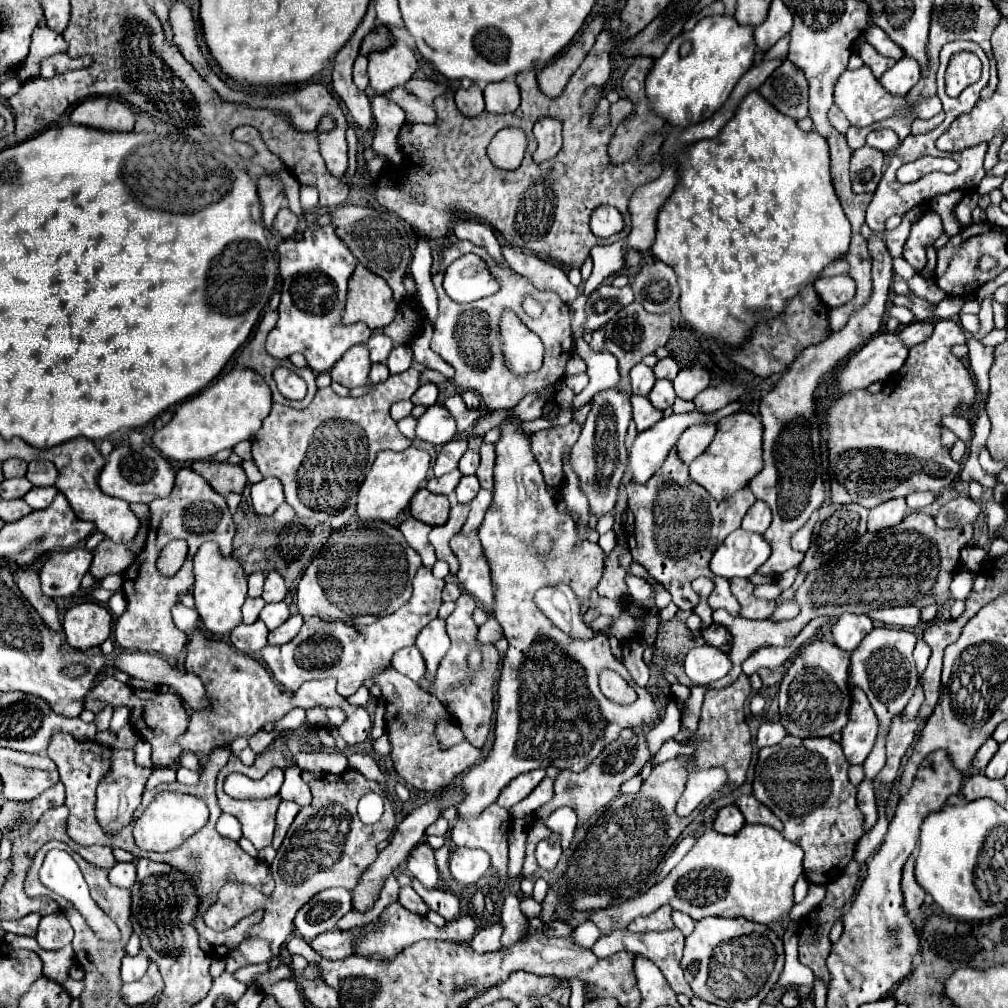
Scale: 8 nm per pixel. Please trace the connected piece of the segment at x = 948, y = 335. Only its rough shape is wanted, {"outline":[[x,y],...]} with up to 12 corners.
{"outline":[[954,320],[878,394],[826,410],[830,498],[874,508],[960,474],[942,416],[978,402]]}

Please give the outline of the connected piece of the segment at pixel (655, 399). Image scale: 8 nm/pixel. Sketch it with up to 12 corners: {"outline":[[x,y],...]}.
{"outline":[[656,380],[650,402],[658,410],[674,404],[676,394],[672,382]]}

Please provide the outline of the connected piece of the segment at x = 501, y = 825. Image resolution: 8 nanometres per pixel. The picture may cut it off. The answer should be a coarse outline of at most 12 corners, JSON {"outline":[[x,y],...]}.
{"outline":[[492,804],[458,820],[452,842],[482,848],[506,882],[510,812]]}

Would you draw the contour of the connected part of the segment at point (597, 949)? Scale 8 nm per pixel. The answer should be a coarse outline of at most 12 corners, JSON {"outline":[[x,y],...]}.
{"outline":[[614,930],[592,947],[598,958],[634,952],[654,962],[676,994],[692,996],[680,960],[684,936]]}

